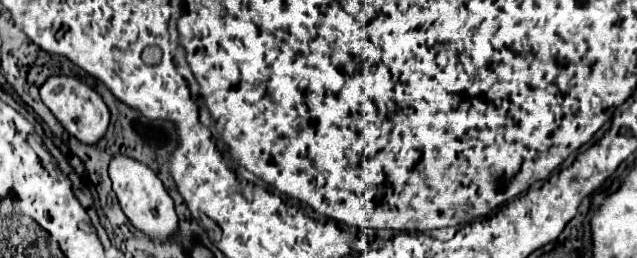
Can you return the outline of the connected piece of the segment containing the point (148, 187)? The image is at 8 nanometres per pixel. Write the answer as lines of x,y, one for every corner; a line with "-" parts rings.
122,153
114,155
108,167
108,175
112,179
112,189
126,213
126,217
130,219
130,223
140,229
142,233
150,235
152,239
164,239
176,233
178,229
178,215
174,211
174,201
168,195
168,191
164,189
162,181
158,179
158,175
144,163
126,157

